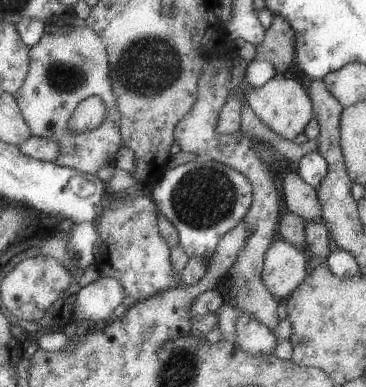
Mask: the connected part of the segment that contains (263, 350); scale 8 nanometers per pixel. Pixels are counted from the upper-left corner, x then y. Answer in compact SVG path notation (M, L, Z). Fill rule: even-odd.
M239 311L234 320L234 344L252 355L271 353L278 341L270 328L259 324L247 311Z

